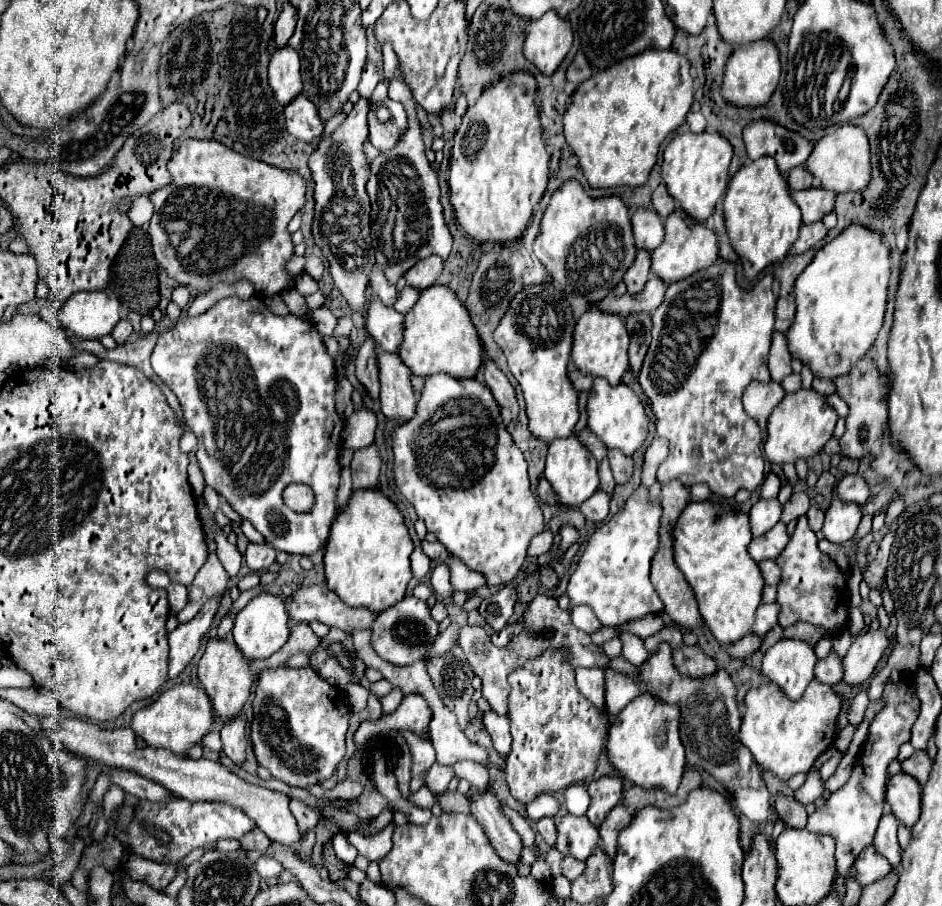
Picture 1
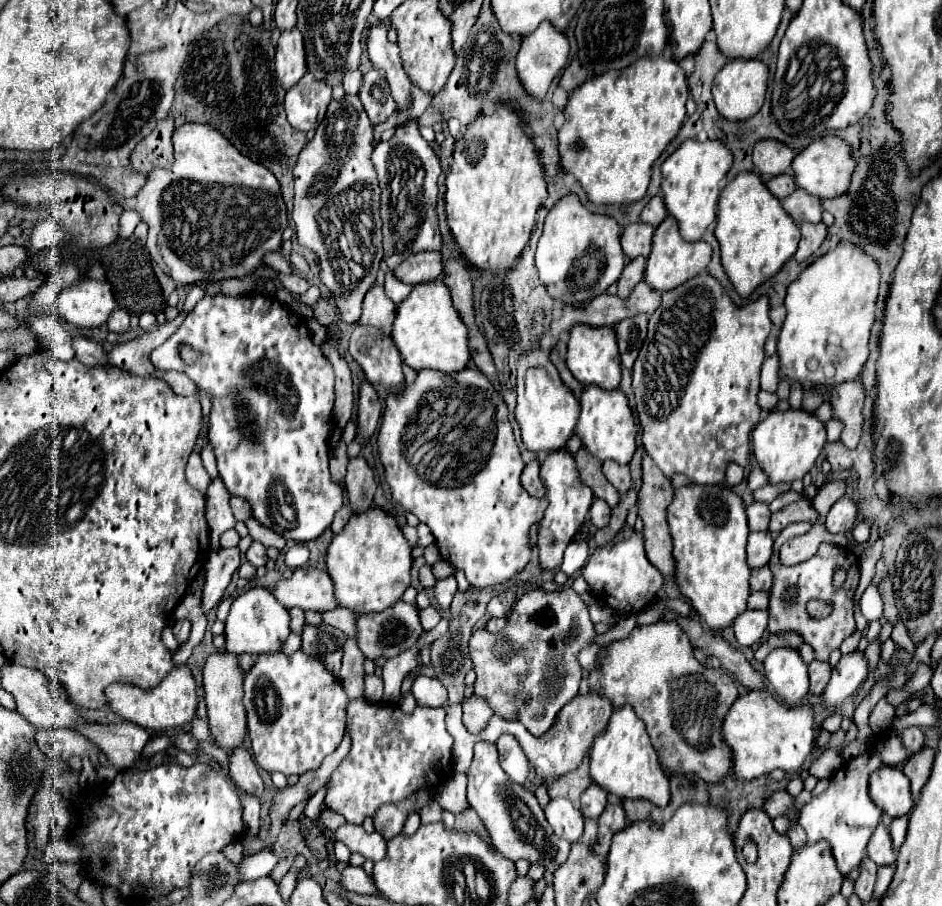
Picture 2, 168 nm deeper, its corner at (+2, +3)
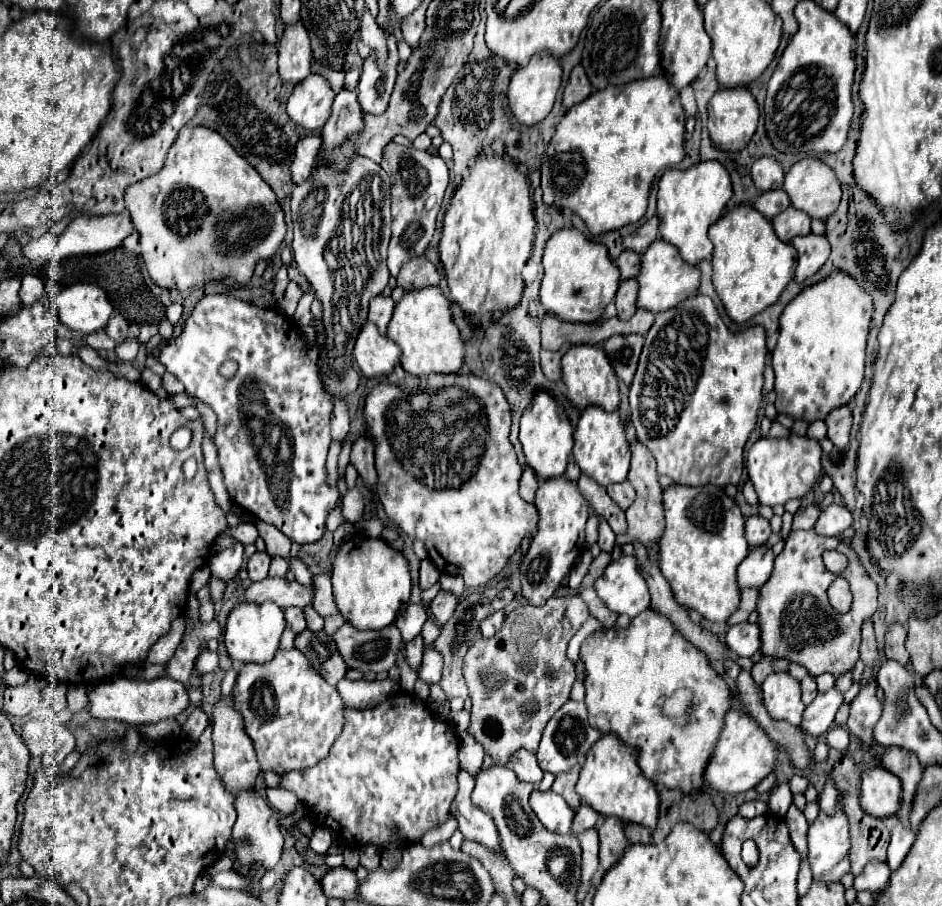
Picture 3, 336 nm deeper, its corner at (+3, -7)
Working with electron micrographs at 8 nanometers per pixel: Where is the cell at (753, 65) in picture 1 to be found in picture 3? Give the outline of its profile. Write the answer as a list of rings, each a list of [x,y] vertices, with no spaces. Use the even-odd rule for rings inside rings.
[[[736,87],[736,89],[718,89],[714,93],[714,99],[710,99],[710,107],[708,107],[708,133],[712,139],[712,145],[716,149],[722,151],[740,151],[744,149],[754,131],[756,131],[756,123],[758,123],[758,103],[754,99],[754,95],[746,89],[746,87]]]

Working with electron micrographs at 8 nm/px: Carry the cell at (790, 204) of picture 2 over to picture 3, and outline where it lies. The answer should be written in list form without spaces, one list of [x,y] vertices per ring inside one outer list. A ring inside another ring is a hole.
[[[788,207],[782,215],[776,215],[772,219],[772,227],[778,239],[790,243],[794,237],[810,233],[810,217],[794,207]]]

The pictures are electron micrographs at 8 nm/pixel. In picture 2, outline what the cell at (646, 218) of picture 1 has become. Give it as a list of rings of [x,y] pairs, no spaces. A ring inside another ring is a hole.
[[[633,223],[633,225],[627,225],[623,229],[623,235],[621,235],[621,247],[627,255],[627,259],[635,259],[639,255],[647,257],[649,251],[651,251],[651,237],[653,237],[653,227],[647,225],[647,223]]]

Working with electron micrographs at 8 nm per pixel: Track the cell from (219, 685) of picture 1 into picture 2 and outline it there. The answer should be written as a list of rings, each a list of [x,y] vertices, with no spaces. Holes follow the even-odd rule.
[[[217,651],[207,657],[203,667],[203,691],[205,691],[207,713],[209,713],[211,735],[221,749],[231,753],[243,743],[243,737],[247,733],[245,707],[243,707],[243,671],[235,655]]]

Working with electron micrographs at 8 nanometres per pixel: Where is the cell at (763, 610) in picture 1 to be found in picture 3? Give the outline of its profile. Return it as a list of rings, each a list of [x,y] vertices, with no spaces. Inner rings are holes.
[[[748,621],[732,625],[724,637],[724,643],[736,655],[752,657],[760,649],[760,629]]]

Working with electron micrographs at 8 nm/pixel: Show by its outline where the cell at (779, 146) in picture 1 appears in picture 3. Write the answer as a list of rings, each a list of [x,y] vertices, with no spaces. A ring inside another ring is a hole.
[[[762,157],[752,167],[752,179],[754,179],[754,185],[760,191],[772,191],[772,189],[782,187],[784,171],[782,171],[782,167],[780,167],[780,163],[776,159]]]

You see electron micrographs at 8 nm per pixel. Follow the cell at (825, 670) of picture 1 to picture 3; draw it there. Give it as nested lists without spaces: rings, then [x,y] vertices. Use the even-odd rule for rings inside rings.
[[[806,675],[802,681],[800,681],[800,687],[802,687],[802,703],[804,705],[808,705],[808,703],[812,703],[814,701],[814,697],[816,697],[816,681],[810,677],[810,675]]]

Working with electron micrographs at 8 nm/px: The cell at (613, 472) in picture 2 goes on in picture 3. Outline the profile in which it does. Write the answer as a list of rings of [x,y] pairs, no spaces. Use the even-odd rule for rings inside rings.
[[[624,481],[624,483],[612,483],[610,487],[606,487],[606,491],[608,491],[608,495],[618,503],[618,507],[622,507],[624,511],[632,505],[632,501],[634,501],[634,489],[632,489],[632,485],[628,483],[628,481]]]

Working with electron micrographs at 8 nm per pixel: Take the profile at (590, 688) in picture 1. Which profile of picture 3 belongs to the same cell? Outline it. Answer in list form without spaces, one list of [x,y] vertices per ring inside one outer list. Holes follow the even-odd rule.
[[[568,701],[566,705],[562,705],[554,717],[548,721],[546,731],[542,735],[540,747],[536,751],[538,763],[542,767],[542,771],[550,771],[554,775],[568,771],[574,765],[582,765],[586,759],[586,753],[590,751],[590,747],[600,739],[600,731],[588,725],[588,711],[584,703],[576,703],[576,701]]]

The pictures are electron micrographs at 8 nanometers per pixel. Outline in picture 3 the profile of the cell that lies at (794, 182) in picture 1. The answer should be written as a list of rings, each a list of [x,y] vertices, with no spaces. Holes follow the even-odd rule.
[[[778,189],[778,191],[766,191],[762,193],[756,201],[754,201],[754,209],[758,213],[762,213],[766,219],[772,219],[774,215],[782,213],[784,209],[790,207],[790,199],[786,195],[784,189]]]

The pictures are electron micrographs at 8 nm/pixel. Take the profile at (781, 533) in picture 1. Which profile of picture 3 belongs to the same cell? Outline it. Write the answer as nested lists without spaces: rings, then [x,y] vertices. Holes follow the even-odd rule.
[[[758,547],[756,551],[752,551],[740,565],[738,565],[738,587],[746,589],[746,587],[754,587],[760,589],[772,573],[772,563],[774,563],[774,553],[772,549],[766,547]]]

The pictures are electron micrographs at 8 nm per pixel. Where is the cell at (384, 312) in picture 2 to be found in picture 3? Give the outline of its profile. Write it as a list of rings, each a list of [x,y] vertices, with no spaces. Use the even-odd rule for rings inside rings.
[[[378,295],[370,301],[368,319],[378,327],[378,331],[382,331],[382,335],[386,335],[386,327],[392,319],[392,313],[394,313],[394,301],[390,297]]]

